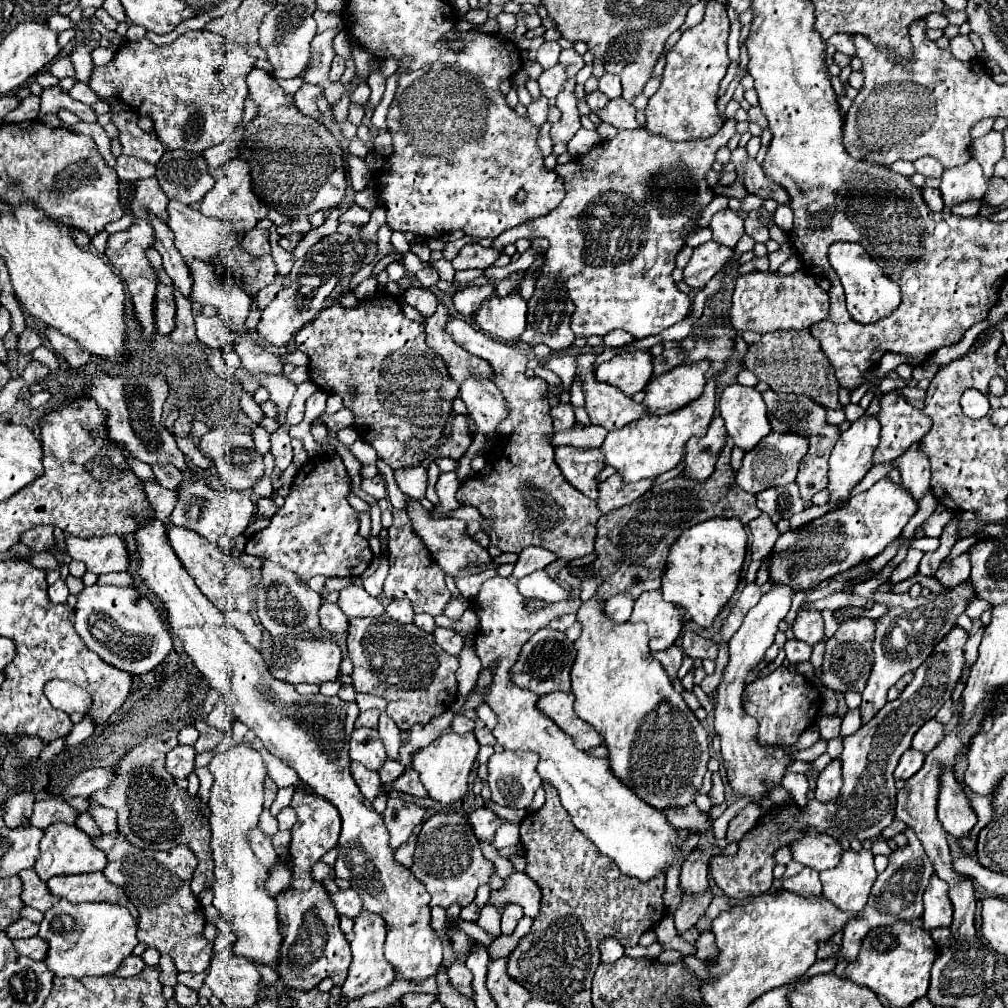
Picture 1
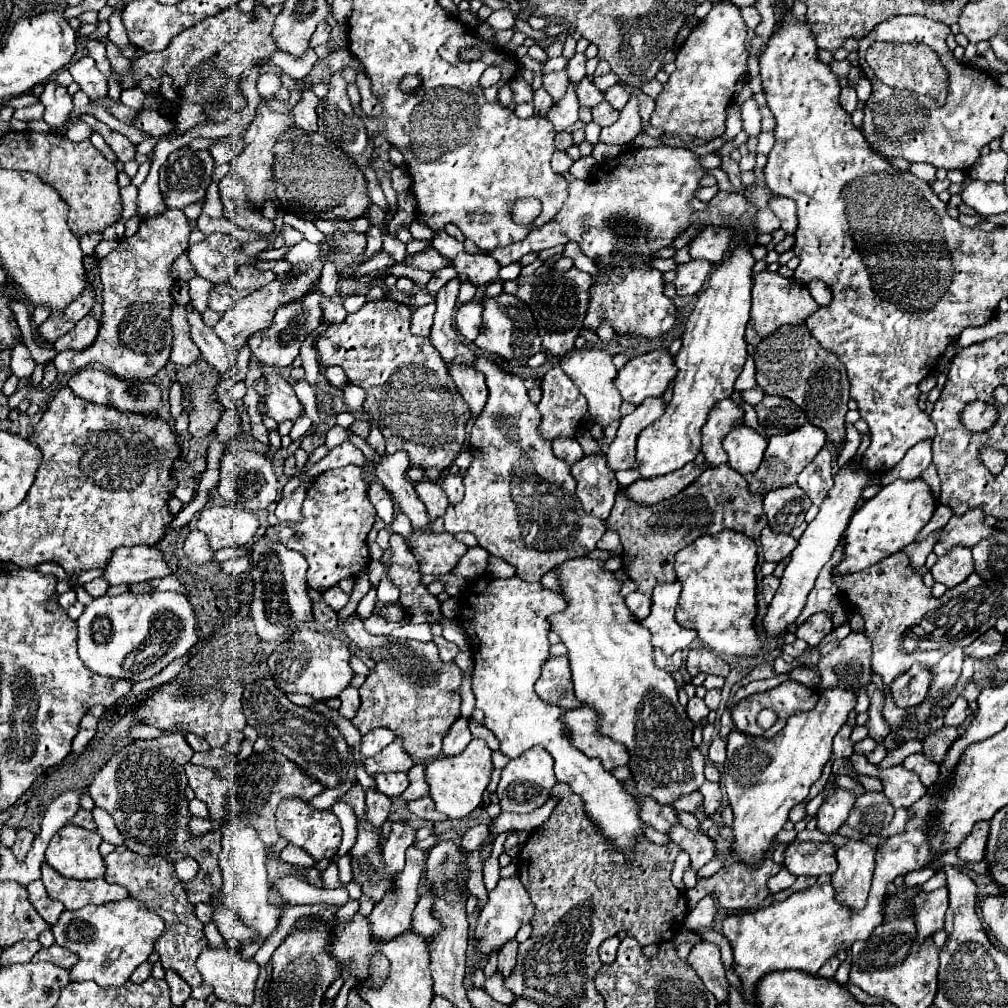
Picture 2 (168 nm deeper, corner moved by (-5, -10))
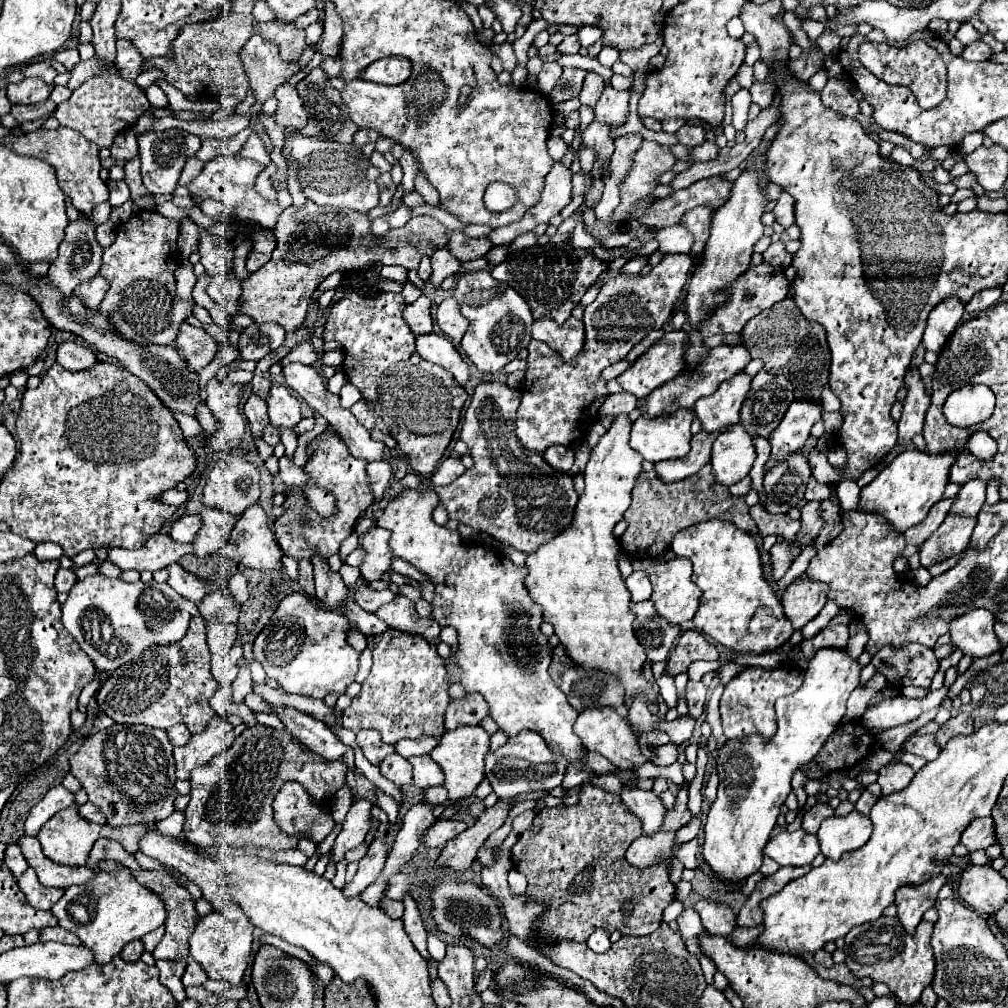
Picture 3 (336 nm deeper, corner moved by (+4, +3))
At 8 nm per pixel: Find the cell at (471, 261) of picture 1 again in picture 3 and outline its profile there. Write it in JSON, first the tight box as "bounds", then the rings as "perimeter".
{"bounds":[448,232,492,262],"perimeter":[[[452,232],[448,246],[450,246],[450,252],[460,262],[466,262],[466,260],[476,260],[486,256],[488,250],[492,248],[492,242],[488,238],[470,238],[470,236],[464,236],[462,232]]]}

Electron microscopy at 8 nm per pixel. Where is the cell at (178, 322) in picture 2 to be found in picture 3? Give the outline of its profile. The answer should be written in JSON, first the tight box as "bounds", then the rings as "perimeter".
{"bounds":[174,324,218,372],"perimeter":[[[182,324],[178,338],[174,342],[174,346],[182,352],[182,356],[186,358],[186,362],[198,372],[204,366],[210,364],[210,360],[216,356],[218,346],[216,342],[202,330],[190,324]]]}

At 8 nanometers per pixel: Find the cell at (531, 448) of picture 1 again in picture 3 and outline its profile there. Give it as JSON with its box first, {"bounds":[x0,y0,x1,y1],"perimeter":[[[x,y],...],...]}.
{"bounds":[432,382,578,554],"perimeter":[[[500,382],[476,386],[460,432],[460,438],[468,444],[474,458],[474,468],[466,470],[450,486],[432,486],[432,490],[438,494],[452,520],[468,524],[476,532],[486,532],[530,554],[542,542],[570,526],[578,494],[568,474],[552,470],[542,462],[542,456],[528,452],[518,442],[514,422],[520,398],[520,390],[512,390]]]}

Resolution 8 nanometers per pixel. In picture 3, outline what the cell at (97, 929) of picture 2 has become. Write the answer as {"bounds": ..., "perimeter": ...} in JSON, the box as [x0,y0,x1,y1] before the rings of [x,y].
{"bounds":[52,868,166,964],"perimeter":[[[120,868],[118,872],[98,870],[94,880],[84,882],[82,886],[66,888],[60,902],[54,904],[52,914],[58,918],[58,926],[74,932],[84,946],[94,950],[96,964],[110,962],[116,954],[120,954],[124,944],[140,940],[166,920],[162,898],[146,886],[140,886],[128,868]]]}

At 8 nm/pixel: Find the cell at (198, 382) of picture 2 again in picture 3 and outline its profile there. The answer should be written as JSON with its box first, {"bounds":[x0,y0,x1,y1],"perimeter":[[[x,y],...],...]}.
{"bounds":[174,412,202,440],"perimeter":[[[178,412],[174,414],[174,418],[178,420],[184,438],[194,440],[194,438],[202,436],[202,426],[200,426],[200,422],[198,422],[196,418],[192,418],[192,416],[188,416],[188,414],[178,414]]]}

